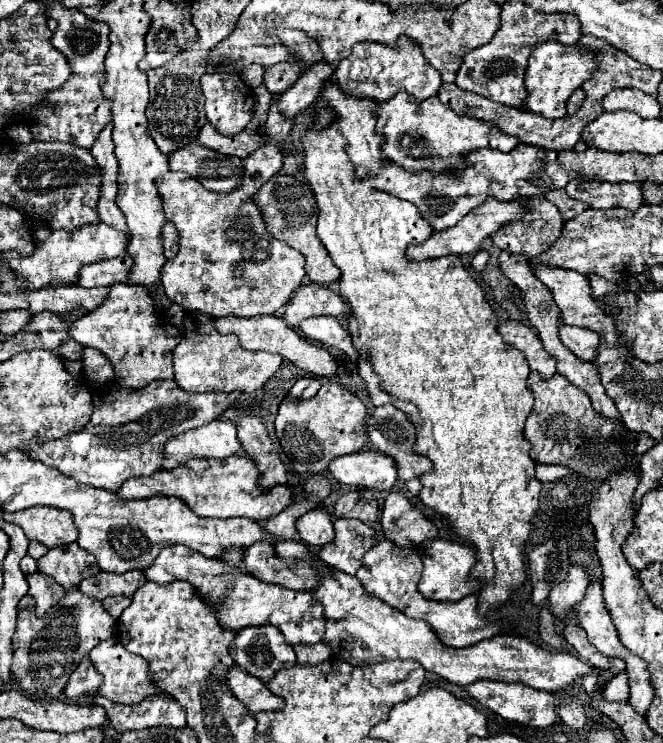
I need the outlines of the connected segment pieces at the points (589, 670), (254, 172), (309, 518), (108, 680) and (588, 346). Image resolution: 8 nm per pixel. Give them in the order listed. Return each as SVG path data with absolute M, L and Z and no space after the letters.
M340 573L338 577L324 577L314 589L314 597L324 605L326 619L334 619L336 625L328 625L323 643L334 649L334 657L348 661L352 665L380 663L388 659L414 659L422 663L426 671L432 671L458 687L468 687L478 679L494 679L506 683L524 683L542 691L560 691L574 685L582 677L600 675L598 667L592 667L568 651L548 651L530 643L522 637L496 635L488 641L464 649L452 649L440 643L432 627L420 619L410 619L402 611L392 609L380 599L374 599L362 589L356 577Z
M268 143L246 157L246 175L242 179L242 187L228 195L212 193L204 189L196 179L178 171L176 173L168 171L166 175L156 179L166 219L172 221L180 233L178 255L172 261L166 261L166 265L162 267L162 285L174 303L182 305L188 311L202 311L216 317L224 315L252 317L252 315L272 315L290 301L292 293L296 293L296 289L304 279L306 259L300 251L292 249L284 241L274 239L266 231L260 211L252 203L252 195L260 189L262 183L266 183L274 173L278 173L280 167L282 167L282 147L276 143Z
M312 509L296 521L296 531L304 543L322 547L334 539L332 515L326 509Z
M116 637L106 639L104 643L98 643L90 651L90 661L104 675L104 681L102 681L98 693L114 703L136 705L136 703L140 703L140 699L148 699L148 695L164 695L168 699L172 697L166 691L156 691L156 683L152 683L152 679L148 679L148 663L144 663L144 659L140 659L138 655L128 653Z
M562 325L560 341L582 361L594 361L600 349L600 335L596 335L596 331L582 329L582 327Z

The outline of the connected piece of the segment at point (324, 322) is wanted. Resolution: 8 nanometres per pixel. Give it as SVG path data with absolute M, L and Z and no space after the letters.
M316 315L316 317L308 317L304 319L304 323L300 323L302 333L318 343L324 345L332 345L340 351L344 351L352 361L356 361L358 351L352 347L350 335L348 331L340 325L338 319L332 319L330 315Z

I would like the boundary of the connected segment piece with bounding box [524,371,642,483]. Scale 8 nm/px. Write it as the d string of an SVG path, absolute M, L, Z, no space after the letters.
M536 371L528 375L528 389L534 393L534 407L526 419L524 437L530 441L530 457L534 463L564 465L592 483L604 483L612 471L620 473L624 469L640 471L636 453L636 433L628 431L624 423L608 417L600 417L590 405L588 395L572 385L566 377L554 375L544 381Z

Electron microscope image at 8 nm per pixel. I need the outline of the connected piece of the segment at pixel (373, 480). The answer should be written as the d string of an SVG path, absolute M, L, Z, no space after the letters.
M358 451L336 457L328 469L340 483L358 489L390 491L398 479L394 459L378 451Z

